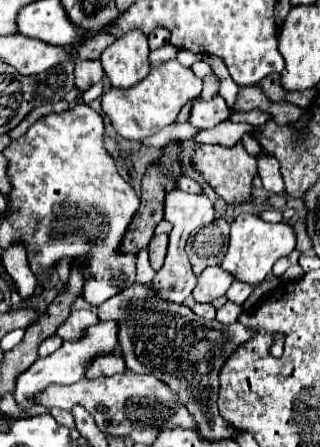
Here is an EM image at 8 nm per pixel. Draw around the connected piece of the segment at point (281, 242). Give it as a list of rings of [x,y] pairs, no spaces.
[[[284,209],[282,223],[266,223],[258,215],[252,215],[252,213],[238,215],[230,223],[230,243],[228,243],[226,257],[222,261],[222,269],[234,273],[234,277],[238,281],[252,283],[252,285],[262,283],[272,273],[272,265],[280,257],[294,251],[294,247],[296,247],[296,233],[290,223],[293,216],[294,210]]]

